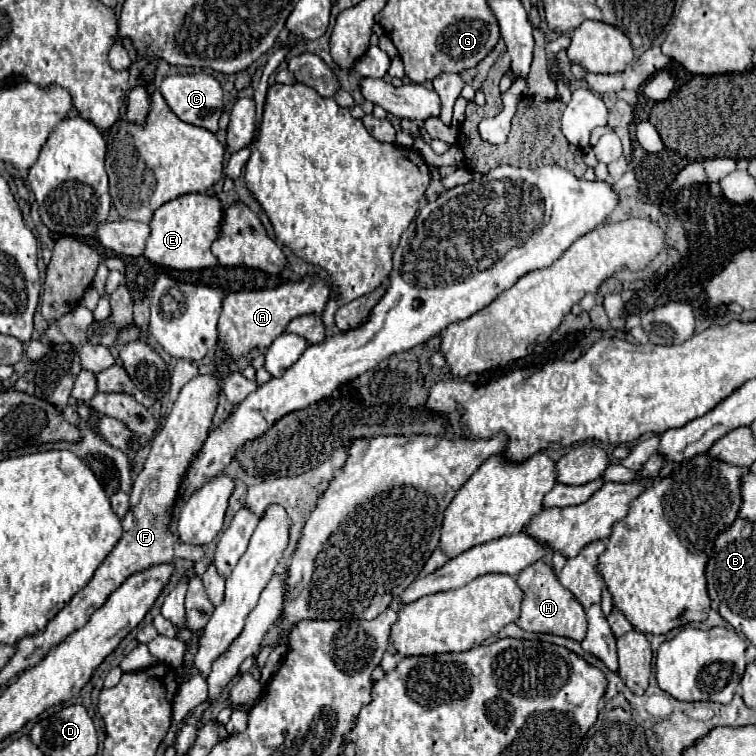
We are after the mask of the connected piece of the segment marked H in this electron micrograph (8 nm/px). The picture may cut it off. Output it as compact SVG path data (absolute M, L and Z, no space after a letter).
M537 561L537 563L525 567L517 575L517 585L523 591L523 603L521 603L519 619L515 623L523 631L551 633L551 635L567 637L567 639L573 639L573 641L579 641L579 643L585 639L585 635L587 635L587 615L585 615L583 607L573 599L573 595L565 587L561 587L561 583L557 581L549 563Z

